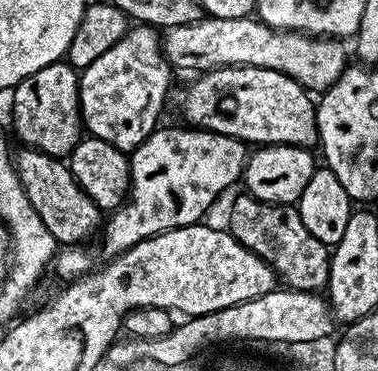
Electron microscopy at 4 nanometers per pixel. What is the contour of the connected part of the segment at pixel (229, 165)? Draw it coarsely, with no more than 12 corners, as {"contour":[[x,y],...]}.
{"contour":[[156,127],[102,225],[104,257],[200,223],[240,183],[243,141]]}

